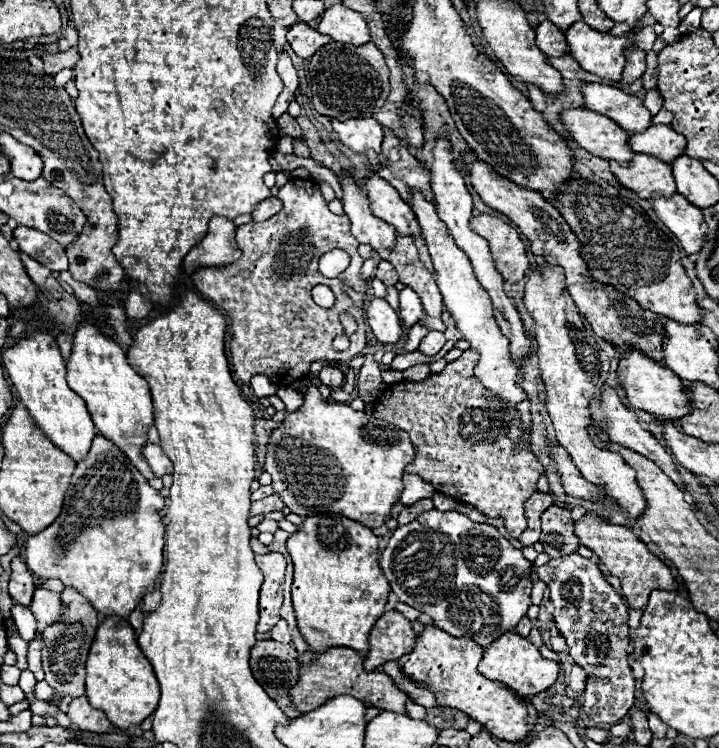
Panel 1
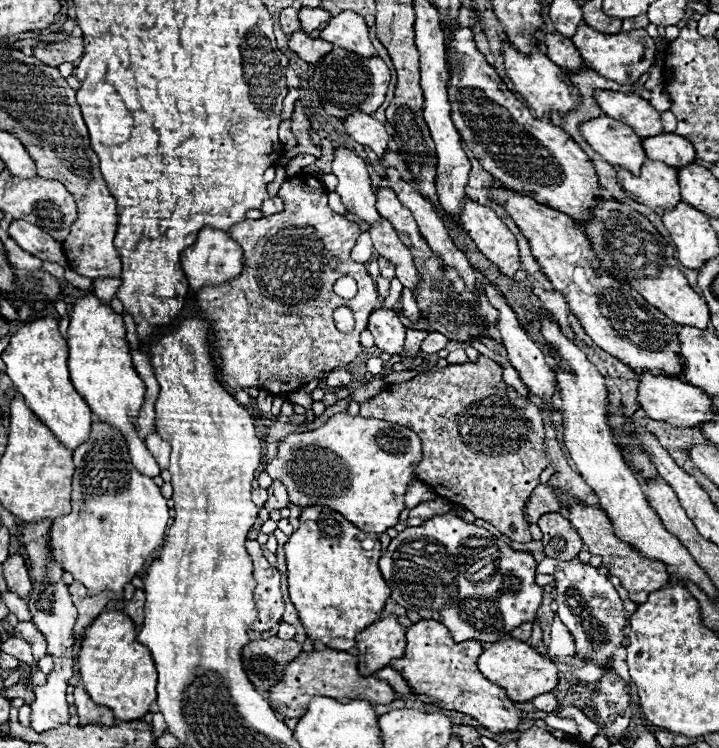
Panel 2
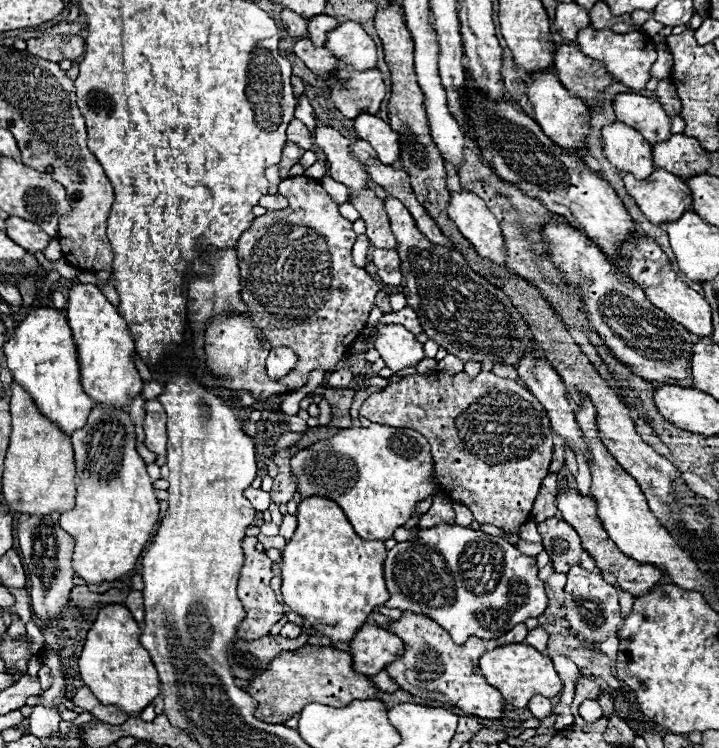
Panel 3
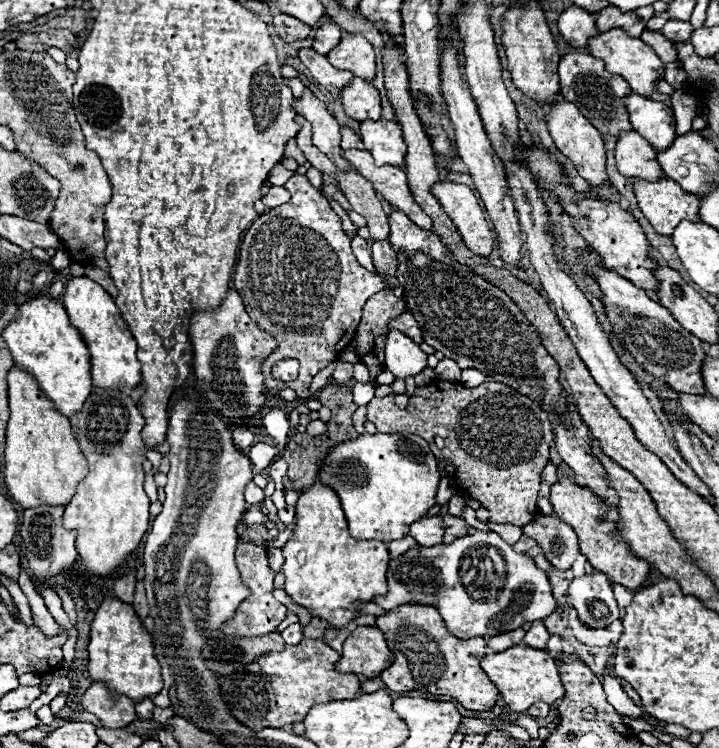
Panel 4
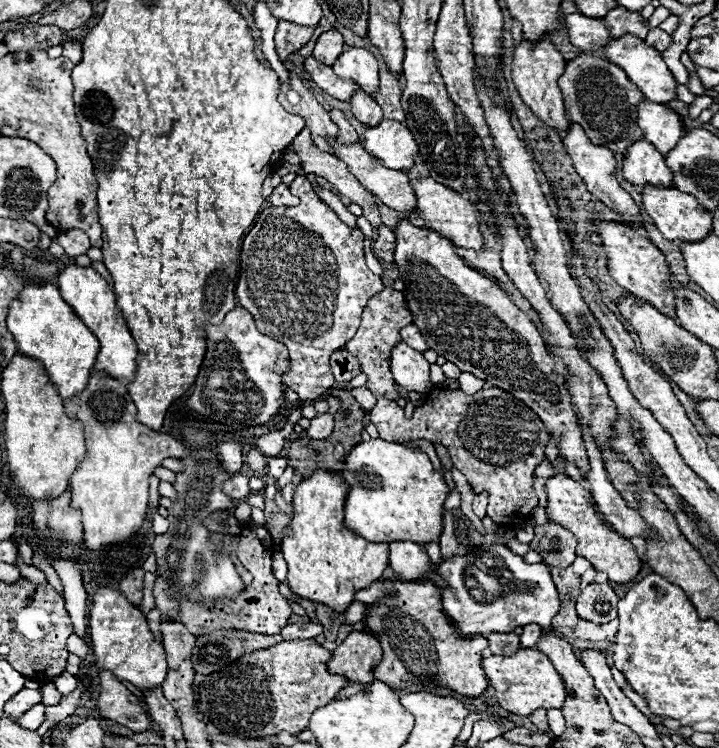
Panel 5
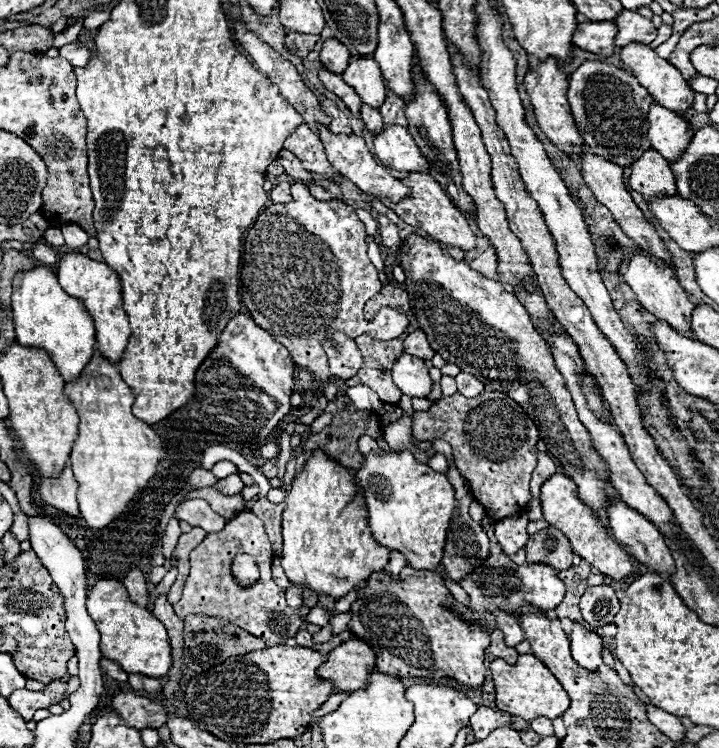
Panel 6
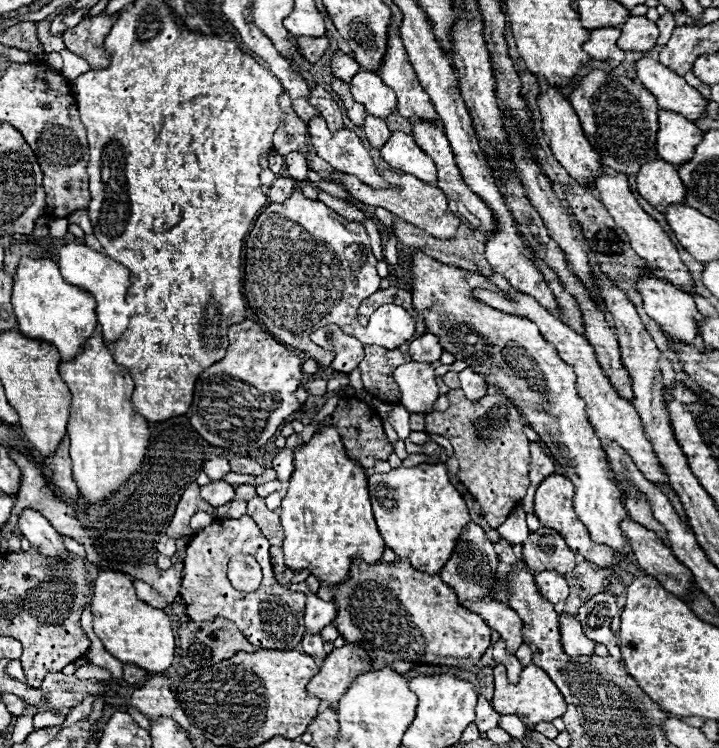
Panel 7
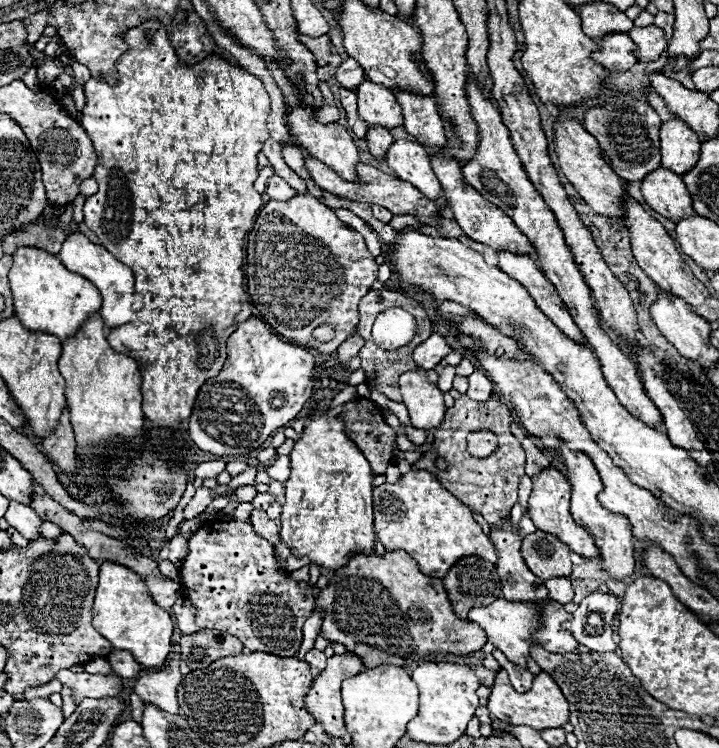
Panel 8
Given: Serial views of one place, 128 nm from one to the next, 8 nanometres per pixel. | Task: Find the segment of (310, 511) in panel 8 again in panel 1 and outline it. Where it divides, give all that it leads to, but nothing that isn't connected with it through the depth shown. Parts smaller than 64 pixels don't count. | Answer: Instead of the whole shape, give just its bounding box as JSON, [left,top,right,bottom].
[286,514,390,652]

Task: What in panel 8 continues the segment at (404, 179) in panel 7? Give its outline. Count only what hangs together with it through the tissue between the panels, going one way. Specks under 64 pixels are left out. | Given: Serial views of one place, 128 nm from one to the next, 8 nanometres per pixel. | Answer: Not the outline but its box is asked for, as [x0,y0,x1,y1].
[304,156,442,226]

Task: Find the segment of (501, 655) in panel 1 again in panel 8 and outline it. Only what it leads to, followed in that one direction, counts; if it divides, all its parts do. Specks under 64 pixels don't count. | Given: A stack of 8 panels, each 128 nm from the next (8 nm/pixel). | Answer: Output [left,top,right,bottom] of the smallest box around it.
[488,670,568,730]

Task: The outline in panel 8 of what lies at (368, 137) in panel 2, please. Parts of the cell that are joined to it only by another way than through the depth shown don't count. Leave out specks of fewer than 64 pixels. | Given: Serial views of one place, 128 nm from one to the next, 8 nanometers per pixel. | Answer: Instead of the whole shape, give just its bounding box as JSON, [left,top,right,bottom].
[386,140,442,200]

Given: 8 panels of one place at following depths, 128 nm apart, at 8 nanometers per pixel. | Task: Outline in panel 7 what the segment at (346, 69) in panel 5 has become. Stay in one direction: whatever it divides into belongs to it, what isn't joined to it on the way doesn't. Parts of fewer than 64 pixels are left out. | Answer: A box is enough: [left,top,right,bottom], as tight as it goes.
[350,72,396,118]

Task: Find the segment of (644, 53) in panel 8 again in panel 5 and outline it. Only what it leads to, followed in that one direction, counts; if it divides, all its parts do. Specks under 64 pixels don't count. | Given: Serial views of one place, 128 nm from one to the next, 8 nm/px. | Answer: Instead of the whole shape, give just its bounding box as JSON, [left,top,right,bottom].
[604,6,650,40]

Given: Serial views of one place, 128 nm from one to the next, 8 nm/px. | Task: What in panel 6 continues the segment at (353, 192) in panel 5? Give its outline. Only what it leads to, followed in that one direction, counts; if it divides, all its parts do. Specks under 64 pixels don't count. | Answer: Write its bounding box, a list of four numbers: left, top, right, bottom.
[282,124,340,180]

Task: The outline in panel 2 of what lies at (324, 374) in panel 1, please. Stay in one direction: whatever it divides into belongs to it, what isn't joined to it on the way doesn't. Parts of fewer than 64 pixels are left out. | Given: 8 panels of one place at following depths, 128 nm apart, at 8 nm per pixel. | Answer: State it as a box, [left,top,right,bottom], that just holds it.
[326,368,352,388]

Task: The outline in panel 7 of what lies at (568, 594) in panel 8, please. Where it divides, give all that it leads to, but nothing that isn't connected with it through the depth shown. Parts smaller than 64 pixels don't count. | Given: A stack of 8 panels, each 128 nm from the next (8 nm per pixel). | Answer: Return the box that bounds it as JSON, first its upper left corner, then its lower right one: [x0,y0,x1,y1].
[534,570,568,604]

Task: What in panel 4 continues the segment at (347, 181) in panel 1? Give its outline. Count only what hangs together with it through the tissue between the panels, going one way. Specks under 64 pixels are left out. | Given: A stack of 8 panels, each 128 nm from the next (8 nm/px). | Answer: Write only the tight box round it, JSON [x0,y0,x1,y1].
[292,88,350,168]

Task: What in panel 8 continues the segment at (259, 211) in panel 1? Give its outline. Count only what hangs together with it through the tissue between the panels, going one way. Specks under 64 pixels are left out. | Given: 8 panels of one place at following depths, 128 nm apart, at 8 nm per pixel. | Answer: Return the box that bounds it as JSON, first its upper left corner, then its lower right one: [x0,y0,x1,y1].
[266,174,298,200]

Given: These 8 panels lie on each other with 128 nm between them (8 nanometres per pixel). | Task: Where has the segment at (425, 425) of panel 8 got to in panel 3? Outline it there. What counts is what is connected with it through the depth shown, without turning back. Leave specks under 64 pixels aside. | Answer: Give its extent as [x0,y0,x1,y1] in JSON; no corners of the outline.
[374,324,424,372]

